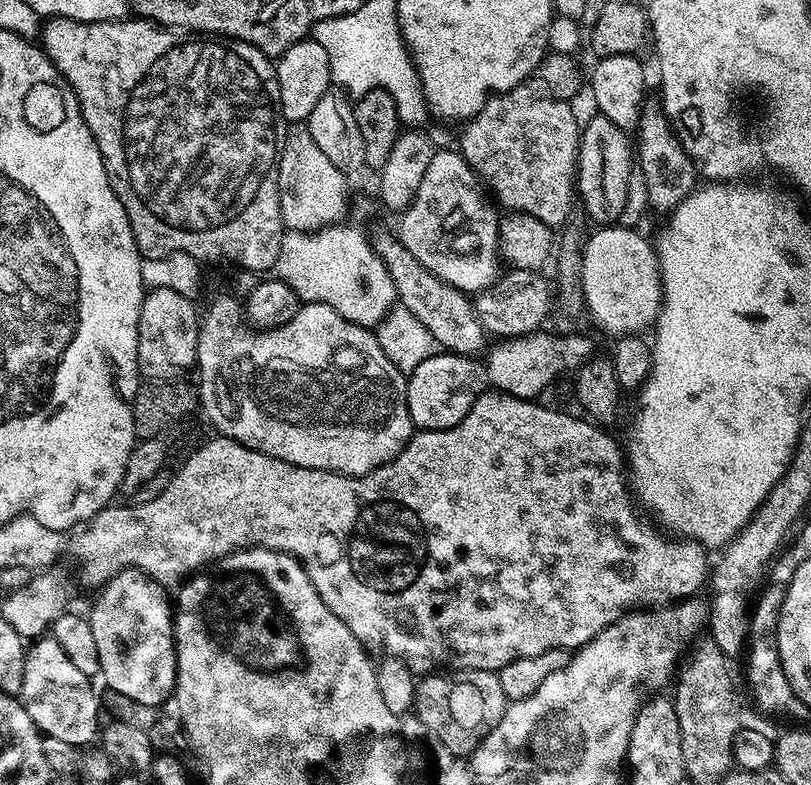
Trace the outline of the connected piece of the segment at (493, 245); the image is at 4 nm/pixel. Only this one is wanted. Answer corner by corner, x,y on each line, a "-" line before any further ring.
437,149
396,229
400,244
420,265
465,294
484,291
496,283
502,272
498,249
500,216
481,189
476,173
460,153

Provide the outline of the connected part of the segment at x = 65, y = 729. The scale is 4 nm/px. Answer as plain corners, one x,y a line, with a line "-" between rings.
52,635
40,636
31,646
33,648
29,647
24,654
24,677
18,695
26,714
30,714
30,718
45,737
61,739
62,742
79,746
91,745
98,736
96,715
102,712
102,700
98,692
96,696
95,690
92,689
93,681
86,674
82,674
82,670
78,670
78,666
74,666
70,658
66,658
66,650
58,646
58,642

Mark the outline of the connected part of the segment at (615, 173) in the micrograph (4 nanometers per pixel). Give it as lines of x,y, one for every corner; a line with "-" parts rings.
596,114
593,120
583,125
580,134
580,150
576,153
576,190
578,204
584,207
584,212
593,220
596,226
612,226
624,212
628,204
628,187
632,184
632,172
634,176
634,148
628,145
629,133
622,131
610,118

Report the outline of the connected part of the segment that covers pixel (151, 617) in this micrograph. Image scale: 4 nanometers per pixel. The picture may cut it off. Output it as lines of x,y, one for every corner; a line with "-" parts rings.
123,568
95,593
92,613
86,616
94,634
94,646
98,648
99,675
104,676
107,687
118,694
126,694
126,698
134,698
134,702
153,706
160,706
167,696
169,699
176,686
176,637
172,635
174,608
164,592
161,585
139,568

